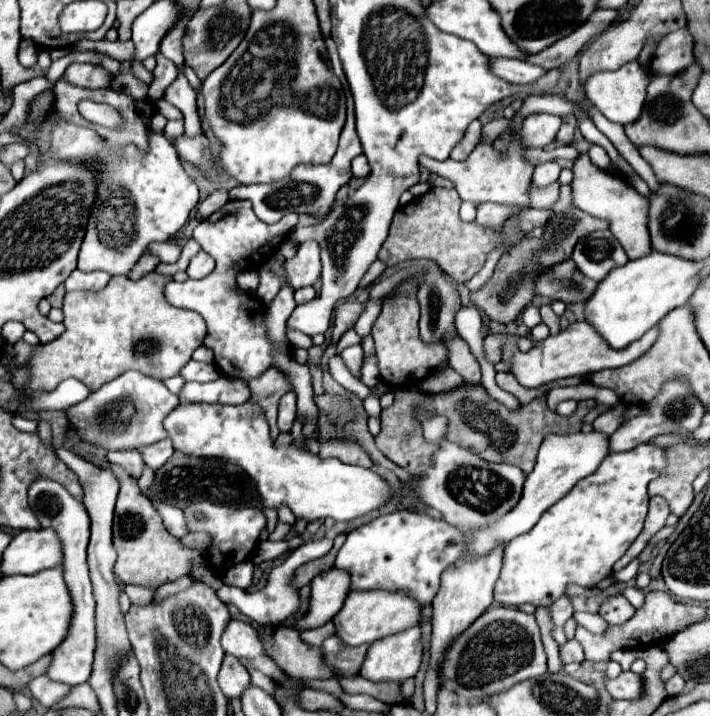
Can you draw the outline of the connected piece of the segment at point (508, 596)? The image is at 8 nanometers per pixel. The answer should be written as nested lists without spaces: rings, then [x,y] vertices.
[[[649,443],[627,453],[607,455],[597,471],[577,483],[561,501],[551,505],[529,533],[505,545],[503,567],[493,599],[507,607],[523,603],[545,607],[563,595],[567,583],[591,587],[607,577],[613,563],[641,533],[649,505],[647,485],[665,465],[665,449]]]

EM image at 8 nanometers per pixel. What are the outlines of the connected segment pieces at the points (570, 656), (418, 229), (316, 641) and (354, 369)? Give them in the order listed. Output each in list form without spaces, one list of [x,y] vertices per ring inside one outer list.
[[[573,639],[561,645],[561,659],[563,663],[583,663],[583,649],[581,645]]]
[[[431,187],[425,195],[421,195],[421,199],[417,197],[407,207],[397,209],[397,213],[393,217],[393,223],[391,223],[389,237],[381,245],[379,261],[383,261],[385,265],[399,265],[401,261],[409,261],[409,259],[431,259],[451,279],[455,279],[457,283],[465,283],[465,281],[469,281],[485,265],[485,257],[493,249],[497,249],[497,245],[501,245],[503,239],[505,239],[503,231],[493,233],[493,229],[481,229],[481,225],[477,225],[475,221],[469,221],[469,223],[461,221],[461,217],[459,217],[459,195],[455,193],[455,189]]]
[[[325,623],[323,627],[317,627],[317,629],[309,629],[309,631],[301,631],[301,641],[305,641],[307,645],[321,645],[329,635],[335,633],[335,627],[333,623]]]
[[[351,345],[351,347],[347,347],[345,351],[341,351],[341,357],[343,357],[343,361],[347,363],[349,371],[351,371],[355,377],[359,377],[359,375],[361,375],[359,369],[361,369],[361,363],[363,363],[363,349],[361,349],[361,345]]]

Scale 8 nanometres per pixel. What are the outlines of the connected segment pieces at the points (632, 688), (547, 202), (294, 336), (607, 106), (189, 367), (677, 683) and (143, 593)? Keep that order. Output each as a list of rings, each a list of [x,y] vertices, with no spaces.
[[[623,671],[617,679],[605,679],[605,685],[614,699],[636,700],[643,692],[642,677],[633,671]]]
[[[553,183],[549,185],[547,189],[537,189],[537,187],[529,187],[529,197],[533,201],[533,207],[539,207],[539,209],[549,209],[557,197],[559,197],[559,183]]]
[[[287,331],[287,337],[289,337],[291,345],[297,345],[297,347],[305,347],[305,349],[309,349],[309,347],[313,345],[313,341],[311,341],[307,335],[297,333],[297,331]]]
[[[629,61],[629,63],[621,65],[621,69],[597,71],[593,75],[589,75],[585,81],[585,97],[609,121],[625,125],[625,123],[633,123],[635,117],[641,113],[643,101],[645,101],[645,89],[647,89],[649,81],[651,81],[651,73],[647,69],[643,69],[637,61]]]
[[[189,361],[183,369],[181,369],[181,377],[185,381],[199,381],[199,383],[207,383],[207,381],[215,381],[217,377],[221,377],[217,365],[209,365],[209,363],[199,363],[199,361]]]
[[[673,675],[673,677],[665,683],[665,691],[669,693],[669,697],[679,695],[679,693],[683,691],[683,687],[685,687],[685,681],[683,681],[681,675]]]
[[[130,584],[125,585],[125,593],[129,595],[131,603],[135,603],[135,605],[146,605],[152,601],[155,589]]]

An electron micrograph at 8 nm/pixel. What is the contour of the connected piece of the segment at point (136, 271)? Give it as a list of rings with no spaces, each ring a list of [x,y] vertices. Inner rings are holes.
[[[144,253],[132,269],[131,273],[129,273],[128,277],[131,280],[136,281],[137,279],[143,277],[143,275],[154,271],[156,266],[157,257],[150,253]]]

